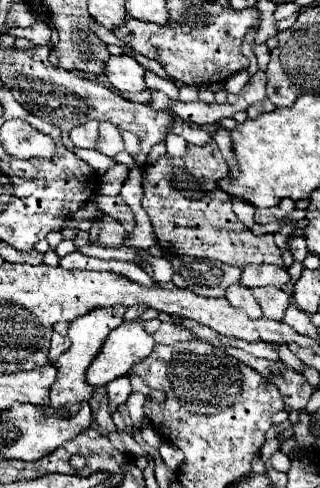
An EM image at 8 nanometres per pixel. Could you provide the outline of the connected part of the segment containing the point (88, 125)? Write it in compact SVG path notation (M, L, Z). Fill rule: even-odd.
M89 120L81 126L69 130L69 138L77 148L95 148L99 142L99 122Z

